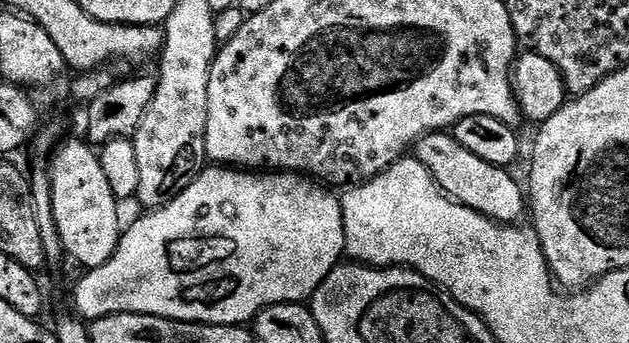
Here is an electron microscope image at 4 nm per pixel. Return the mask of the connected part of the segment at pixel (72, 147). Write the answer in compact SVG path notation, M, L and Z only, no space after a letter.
M63 141L53 151L54 163L48 166L52 184L52 212L63 251L71 254L82 268L95 270L116 252L124 226L118 223L120 199L108 185L104 168L100 168L99 151L89 141L81 141Z

